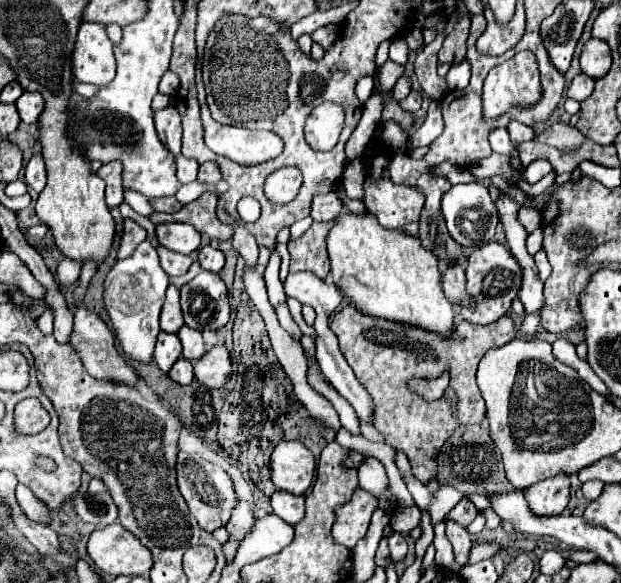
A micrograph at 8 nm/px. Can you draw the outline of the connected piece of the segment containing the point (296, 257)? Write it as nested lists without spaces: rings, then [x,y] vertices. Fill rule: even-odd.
[[[333,221],[313,223],[305,235],[287,243],[291,253],[291,273],[311,271],[321,279],[329,275],[329,255],[325,251],[325,235],[329,233],[329,227],[333,227]]]

